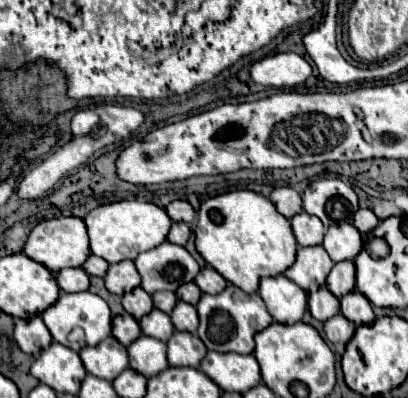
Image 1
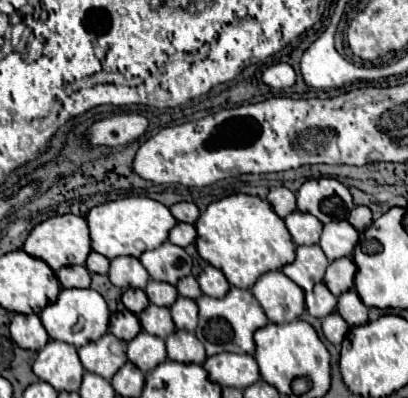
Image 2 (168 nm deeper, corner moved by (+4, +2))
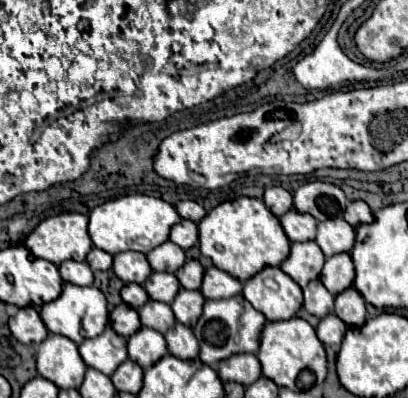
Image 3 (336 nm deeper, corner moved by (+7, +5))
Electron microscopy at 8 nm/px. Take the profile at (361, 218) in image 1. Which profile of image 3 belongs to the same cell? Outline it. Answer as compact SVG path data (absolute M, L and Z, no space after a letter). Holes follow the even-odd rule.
M352 201L344 213L344 219L352 223L352 227L358 227L362 223L372 223L372 211L364 201Z

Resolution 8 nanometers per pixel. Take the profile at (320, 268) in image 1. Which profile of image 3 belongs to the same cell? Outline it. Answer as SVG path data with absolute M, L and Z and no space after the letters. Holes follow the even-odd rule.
M314 241L292 243L290 257L280 265L280 269L290 275L300 287L306 287L310 281L320 277L324 265L324 253Z

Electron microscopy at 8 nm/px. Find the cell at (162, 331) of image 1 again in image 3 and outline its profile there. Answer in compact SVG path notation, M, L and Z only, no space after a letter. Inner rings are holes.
M148 301L144 307L138 309L138 315L140 315L140 321L144 327L156 329L160 333L166 333L176 323L176 317L174 317L170 305L160 303L160 301Z

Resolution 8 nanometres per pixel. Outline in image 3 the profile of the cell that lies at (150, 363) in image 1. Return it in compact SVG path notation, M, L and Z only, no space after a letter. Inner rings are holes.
M142 327L128 339L128 357L136 363L140 363L142 369L152 367L168 353L164 335L156 329Z

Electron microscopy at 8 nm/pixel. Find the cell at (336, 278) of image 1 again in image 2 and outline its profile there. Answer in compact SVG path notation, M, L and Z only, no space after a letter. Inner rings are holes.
M339 258L329 264L323 282L335 296L339 296L339 294L353 288L355 272L357 272L357 266L353 264L351 258Z

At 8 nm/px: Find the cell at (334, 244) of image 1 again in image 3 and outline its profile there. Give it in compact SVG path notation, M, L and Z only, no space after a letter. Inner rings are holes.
M342 217L318 223L316 243L326 257L332 257L336 253L350 253L354 241L356 241L356 231Z

